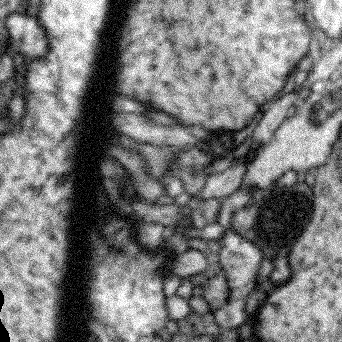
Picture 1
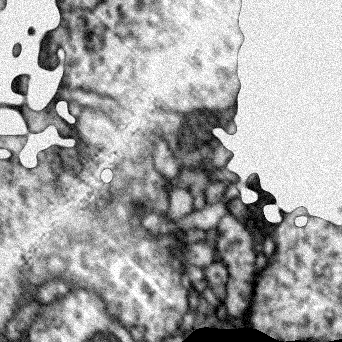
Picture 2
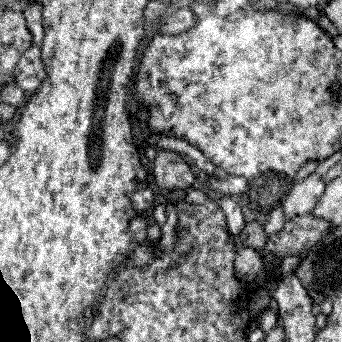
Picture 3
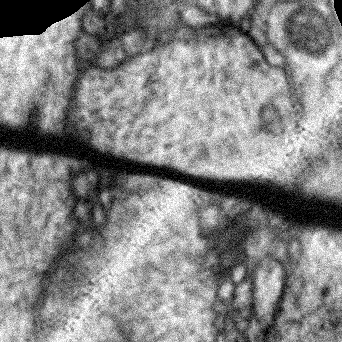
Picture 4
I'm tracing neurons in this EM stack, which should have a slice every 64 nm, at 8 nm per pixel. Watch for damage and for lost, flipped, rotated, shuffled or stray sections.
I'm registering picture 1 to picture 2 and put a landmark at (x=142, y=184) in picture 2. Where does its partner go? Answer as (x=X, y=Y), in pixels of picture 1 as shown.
(x=144, y=196)

